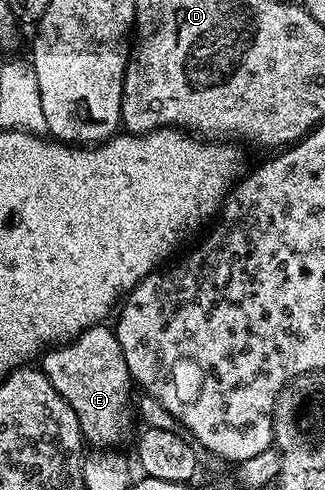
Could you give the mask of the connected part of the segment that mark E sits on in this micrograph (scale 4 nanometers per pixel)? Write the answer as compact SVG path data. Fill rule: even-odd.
M96 325L87 331L83 331L76 339L68 339L66 343L61 343L53 347L46 348L42 352L41 369L45 377L69 401L73 413L77 413L77 421L83 430L84 440L95 449L115 449L132 435L136 430L137 411L133 406L133 397L131 401L131 387L133 380L129 373L129 365L125 365L125 353L121 353L121 345L117 341L114 330L107 325Z

